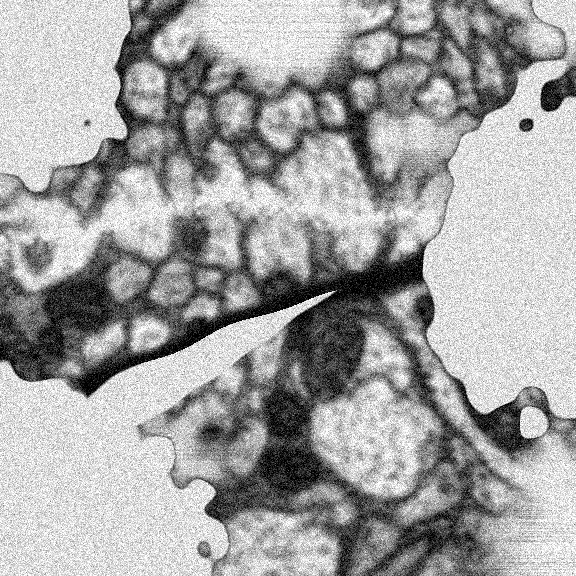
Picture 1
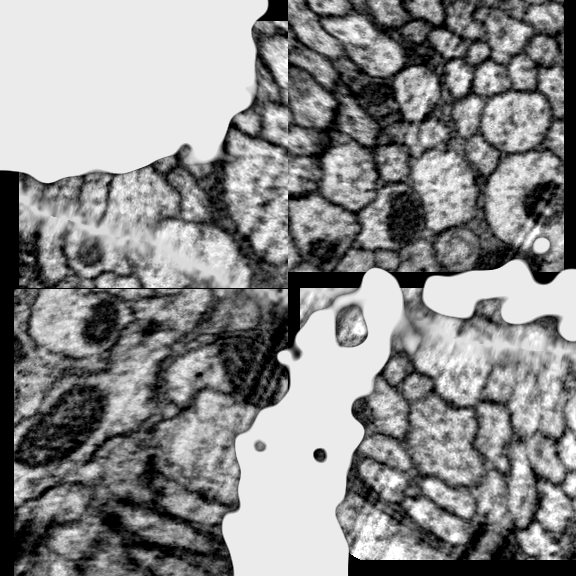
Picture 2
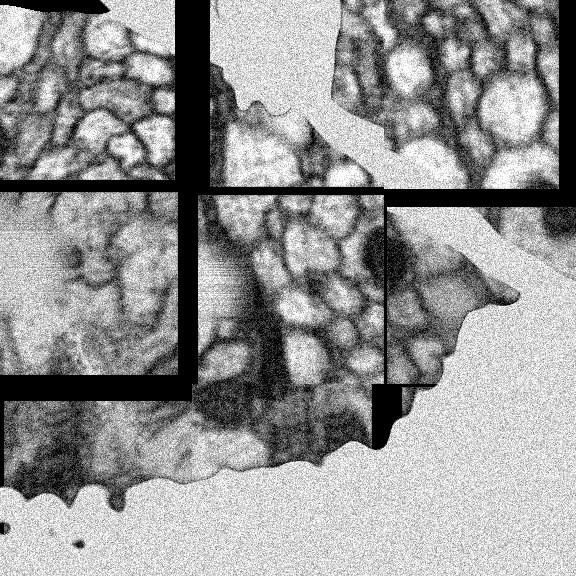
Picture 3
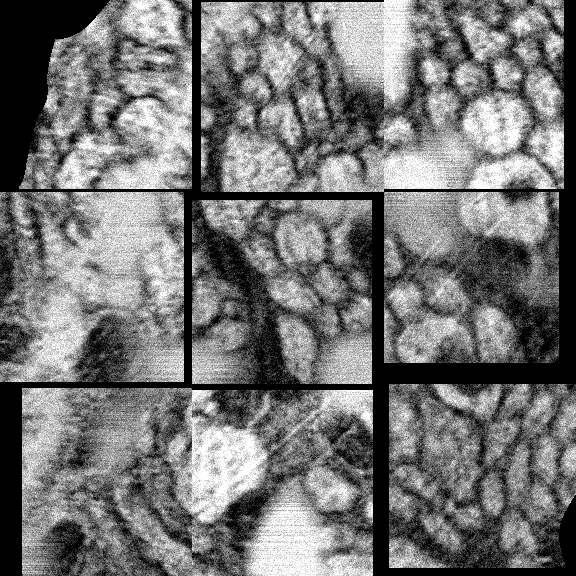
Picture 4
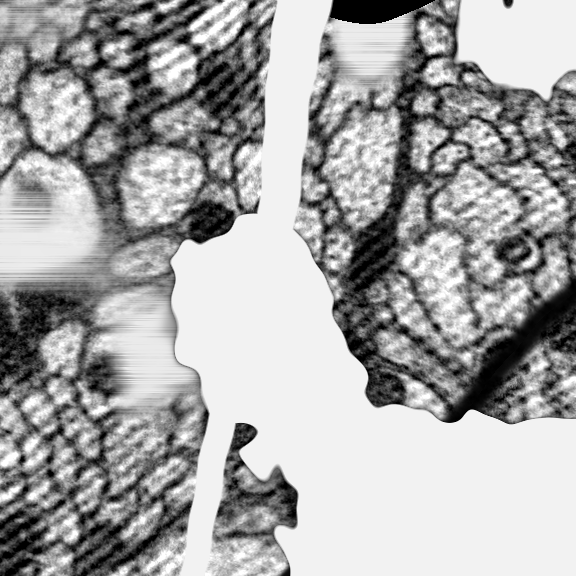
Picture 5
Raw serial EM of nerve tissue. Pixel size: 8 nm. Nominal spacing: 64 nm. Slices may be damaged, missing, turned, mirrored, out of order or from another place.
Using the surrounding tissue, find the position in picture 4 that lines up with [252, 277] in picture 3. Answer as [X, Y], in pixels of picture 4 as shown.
[248, 270]

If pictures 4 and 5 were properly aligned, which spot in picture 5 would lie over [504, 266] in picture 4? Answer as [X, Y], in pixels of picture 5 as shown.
[42, 294]

